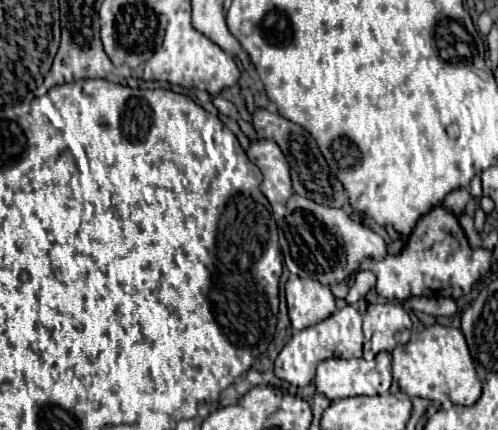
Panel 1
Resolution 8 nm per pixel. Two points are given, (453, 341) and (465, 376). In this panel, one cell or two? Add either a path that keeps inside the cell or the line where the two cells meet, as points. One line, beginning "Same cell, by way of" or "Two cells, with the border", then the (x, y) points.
Same cell, by way of (451, 353), (459, 376)

